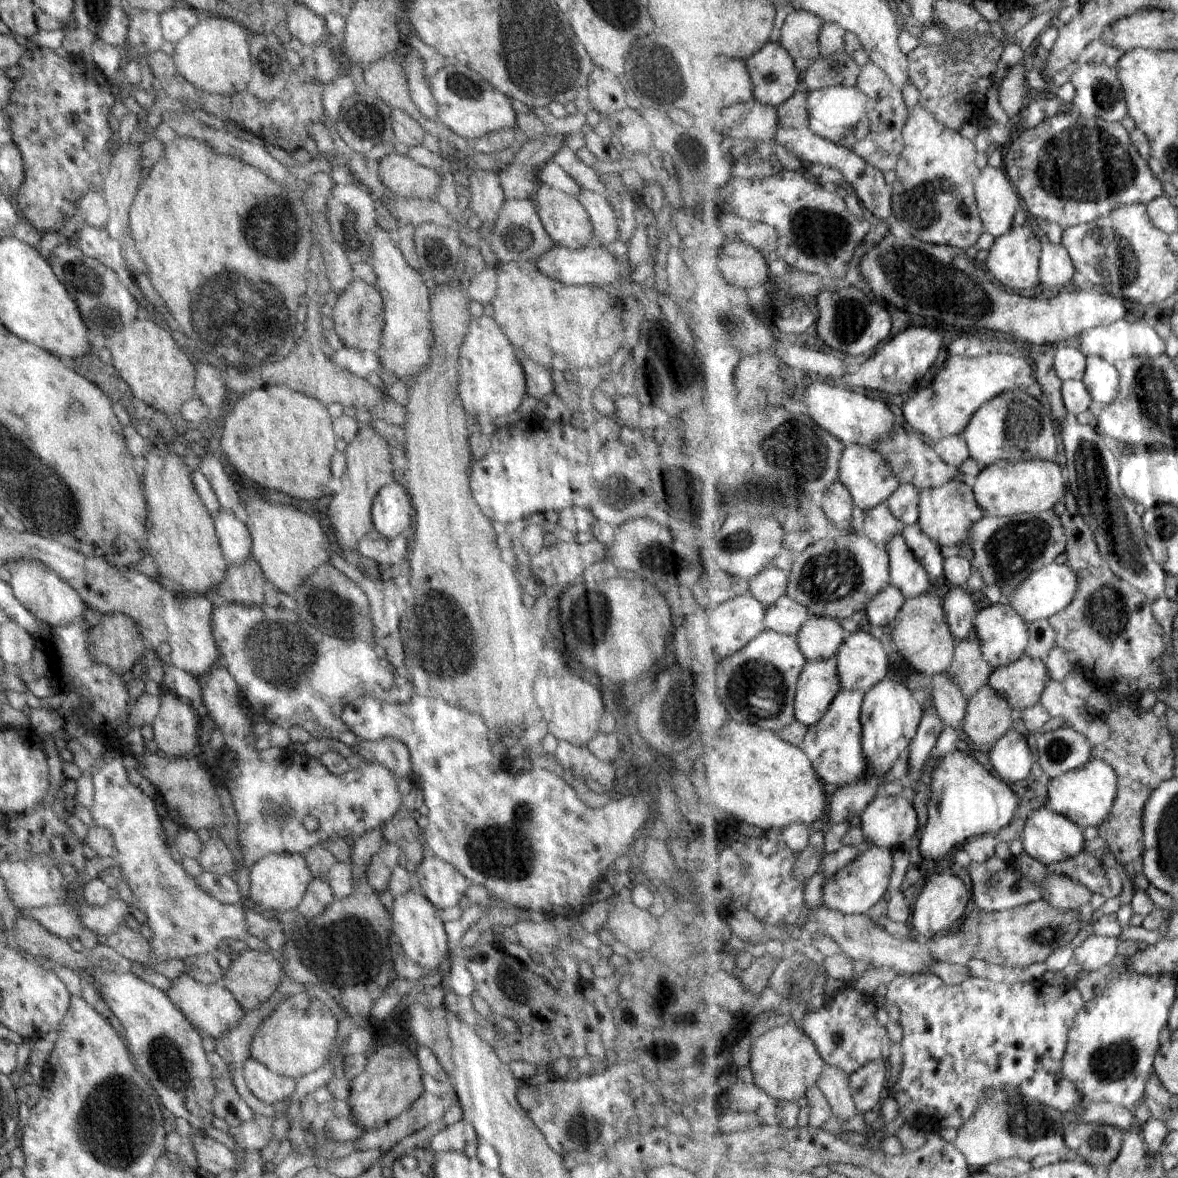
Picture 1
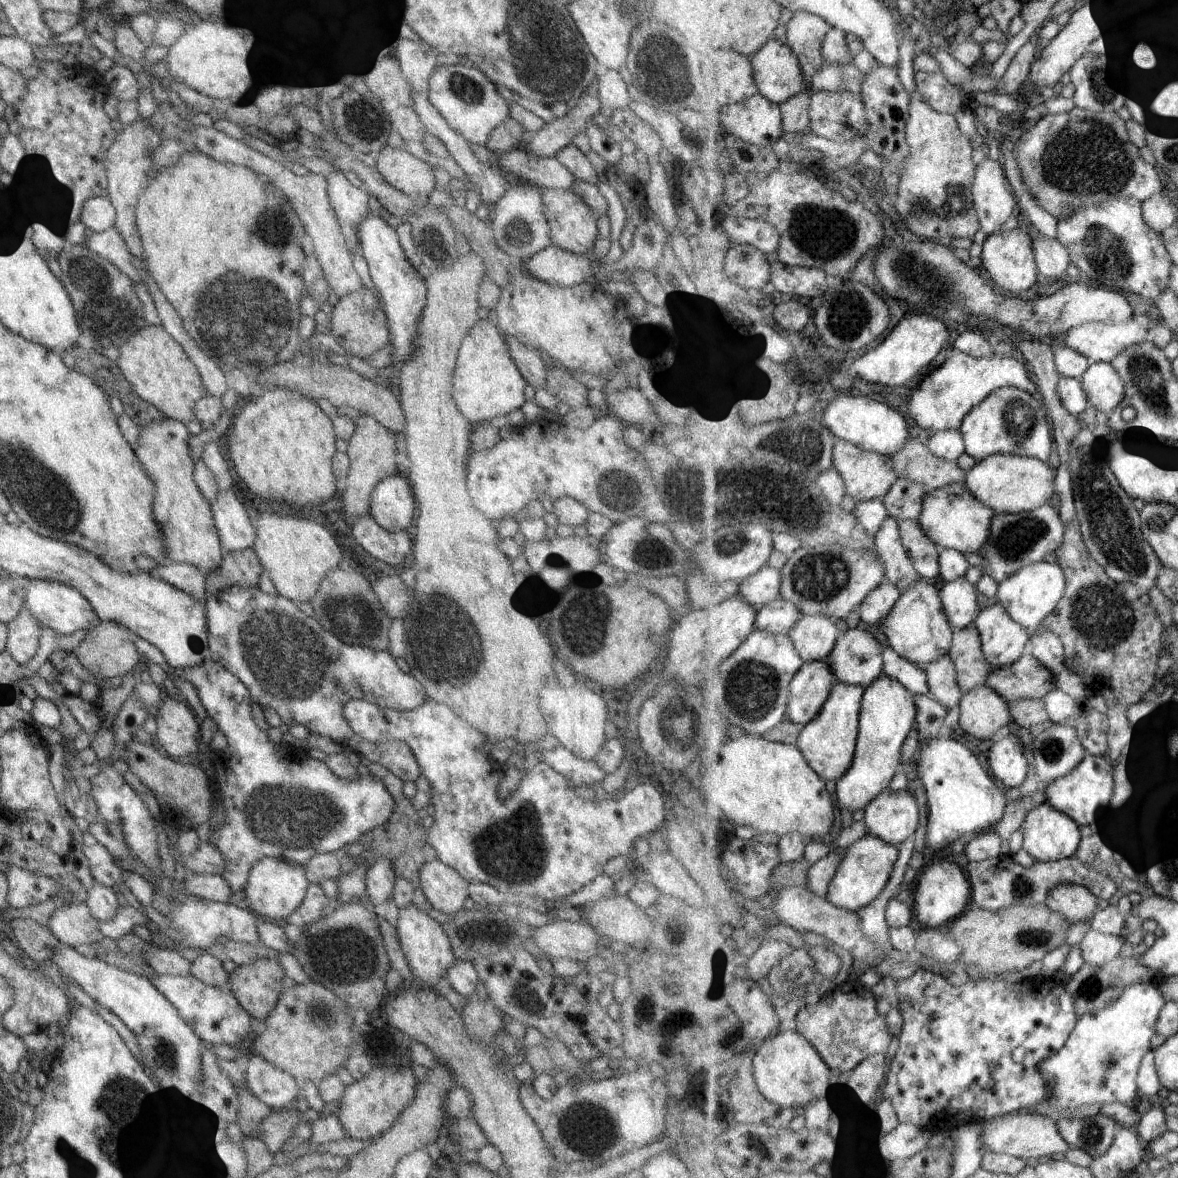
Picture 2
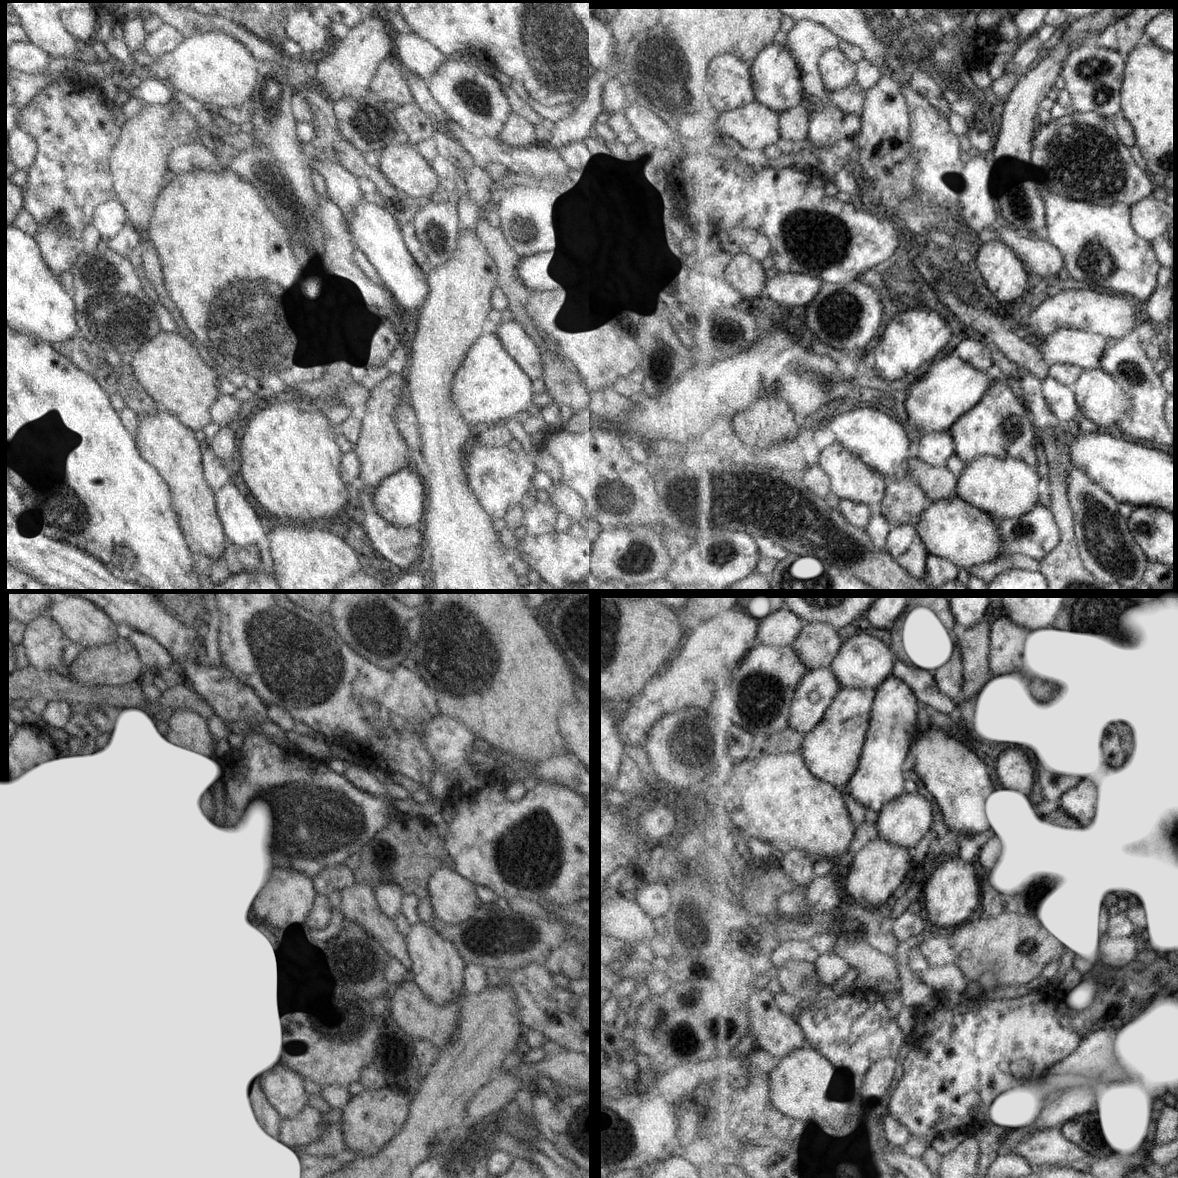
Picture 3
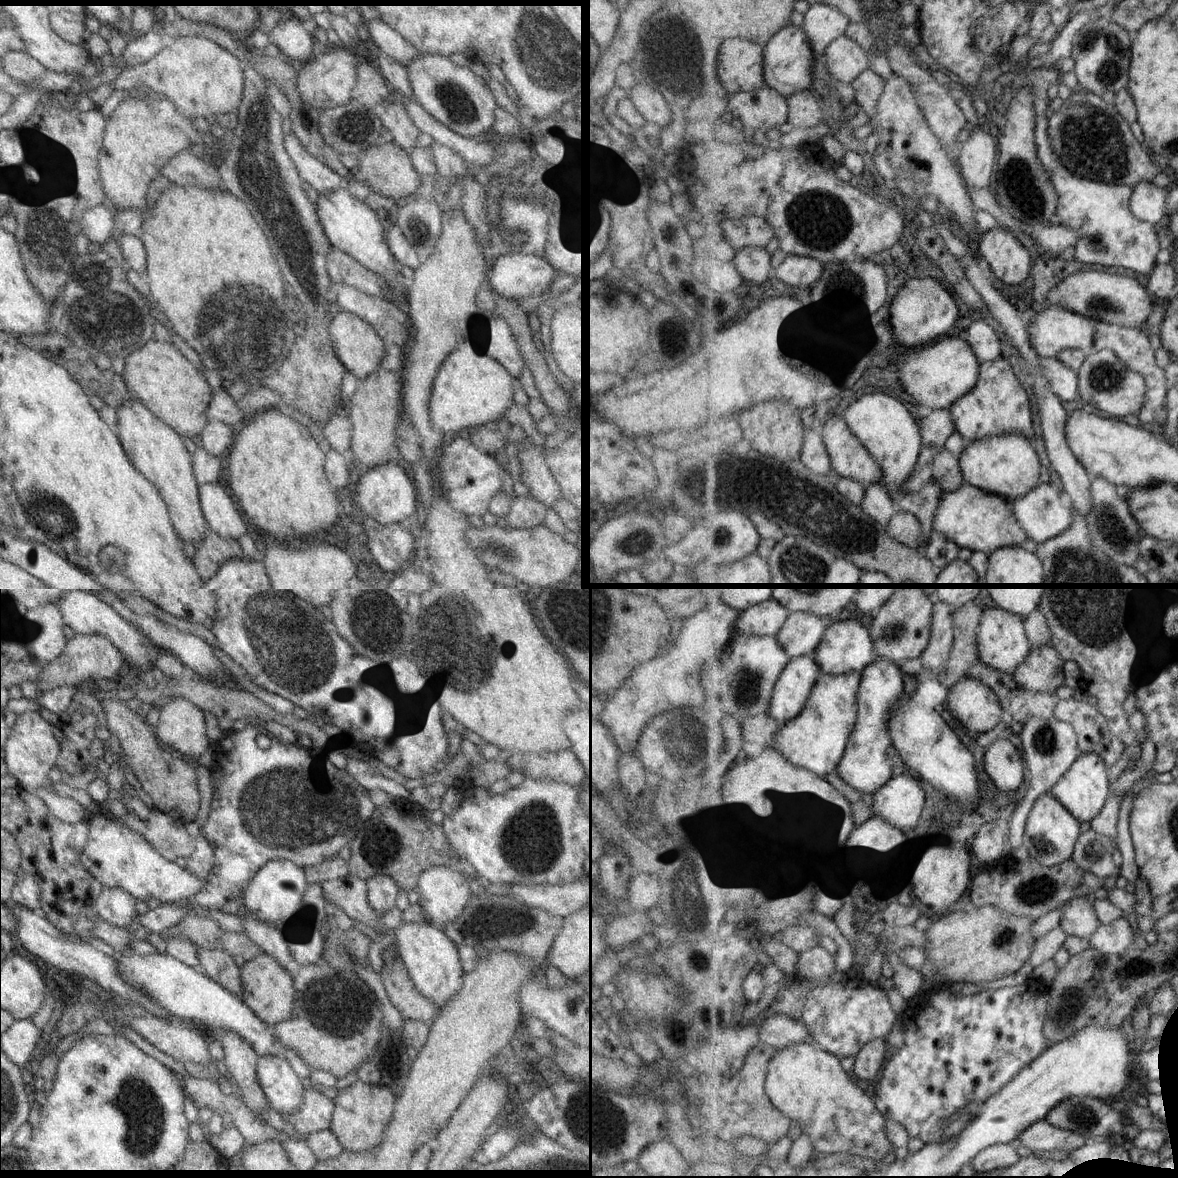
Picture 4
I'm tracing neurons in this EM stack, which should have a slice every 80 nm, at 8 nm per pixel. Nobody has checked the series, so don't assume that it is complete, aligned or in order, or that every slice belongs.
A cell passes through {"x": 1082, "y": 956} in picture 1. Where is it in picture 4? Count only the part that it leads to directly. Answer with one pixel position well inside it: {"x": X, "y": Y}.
{"x": 1117, "y": 938}

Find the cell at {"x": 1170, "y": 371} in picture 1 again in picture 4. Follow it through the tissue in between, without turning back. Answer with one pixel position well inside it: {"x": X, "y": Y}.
{"x": 1134, "y": 347}

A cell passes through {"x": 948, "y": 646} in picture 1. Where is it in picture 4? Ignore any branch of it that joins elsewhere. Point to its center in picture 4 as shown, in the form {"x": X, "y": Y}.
{"x": 903, "y": 630}

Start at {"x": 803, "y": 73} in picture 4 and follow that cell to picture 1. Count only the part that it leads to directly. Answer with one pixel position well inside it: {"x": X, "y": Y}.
{"x": 776, "y": 79}

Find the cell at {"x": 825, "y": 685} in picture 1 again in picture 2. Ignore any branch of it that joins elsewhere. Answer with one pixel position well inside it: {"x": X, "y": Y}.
{"x": 812, "y": 686}

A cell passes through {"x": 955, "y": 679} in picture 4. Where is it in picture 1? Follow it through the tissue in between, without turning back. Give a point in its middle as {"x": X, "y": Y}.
{"x": 972, "y": 672}

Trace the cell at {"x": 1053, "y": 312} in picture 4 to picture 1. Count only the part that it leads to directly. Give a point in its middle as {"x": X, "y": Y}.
{"x": 1123, "y": 340}

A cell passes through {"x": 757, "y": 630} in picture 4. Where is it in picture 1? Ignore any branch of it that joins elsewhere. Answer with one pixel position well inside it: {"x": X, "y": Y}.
{"x": 788, "y": 617}

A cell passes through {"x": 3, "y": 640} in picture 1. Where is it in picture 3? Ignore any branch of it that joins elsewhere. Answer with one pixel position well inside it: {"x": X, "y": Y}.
{"x": 43, "y": 642}

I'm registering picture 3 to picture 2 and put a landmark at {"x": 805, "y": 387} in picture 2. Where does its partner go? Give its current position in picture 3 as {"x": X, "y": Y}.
{"x": 800, "y": 395}

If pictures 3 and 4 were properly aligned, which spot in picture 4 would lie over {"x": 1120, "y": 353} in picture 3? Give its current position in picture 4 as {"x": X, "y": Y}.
{"x": 1126, "y": 338}

